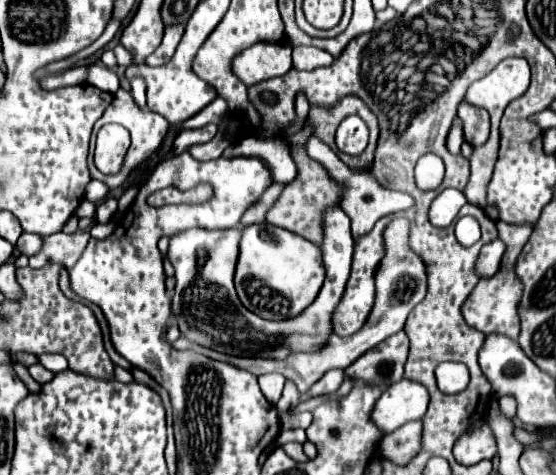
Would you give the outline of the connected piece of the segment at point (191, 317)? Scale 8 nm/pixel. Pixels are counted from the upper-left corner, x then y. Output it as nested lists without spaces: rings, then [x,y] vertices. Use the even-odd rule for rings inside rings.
[[[335,205],[323,211],[323,253],[326,277],[317,299],[297,317],[283,321],[265,321],[259,315],[245,309],[233,287],[233,273],[239,255],[241,229],[185,229],[171,237],[167,257],[175,267],[175,295],[173,315],[177,317],[181,335],[203,347],[239,355],[239,357],[263,357],[263,359],[287,359],[291,353],[317,353],[323,349],[333,333],[333,313],[339,305],[351,269],[353,235],[347,213]]]

